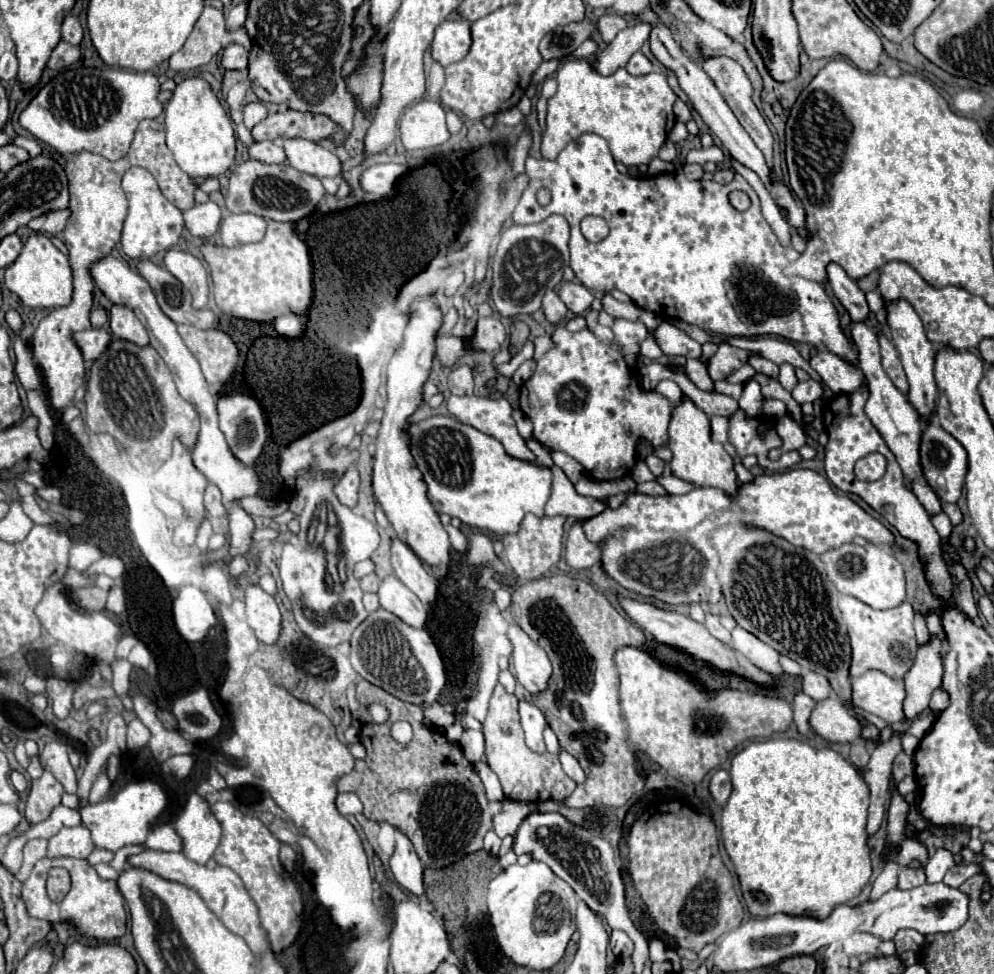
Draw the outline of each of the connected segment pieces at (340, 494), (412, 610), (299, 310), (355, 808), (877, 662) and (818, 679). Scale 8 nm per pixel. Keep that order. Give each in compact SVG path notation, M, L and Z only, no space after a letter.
M350 467L342 477L340 481L334 485L334 493L336 497L340 499L342 505L346 507L354 507L358 503L358 471L356 467Z
M388 575L378 589L380 607L400 617L410 627L422 629L428 619L428 607L420 603L420 599L394 575Z
M270 221L267 226L266 237L260 241L260 243L252 243L252 245L240 245L240 247L224 247L224 245L216 245L216 243L210 243L210 241L204 241L202 247L200 247L206 263L210 265L210 275L212 275L212 281L214 281L214 299L216 299L216 305L222 309L222 313L226 315L232 315L232 317L238 317L238 319L248 319L248 321L262 321L262 323L271 323L274 326L276 317L280 315L303 315L298 316L304 319L304 331L306 331L306 321L308 321L308 305L312 301L312 263L310 263L310 257L308 257L308 247L296 237L294 233L294 224L289 222Z
M338 793L336 807L342 815L356 815L362 811L362 801L354 793Z
M840 597L840 611L844 615L850 647L852 647L852 665L850 665L850 677L856 679L862 673L876 669L886 673L892 679L902 679L908 669L914 663L916 657L916 637L914 637L914 609L908 601L902 605L888 609L888 611L876 611L862 601L856 601L854 597Z
M810 671L810 673L806 673L802 677L802 691L808 697L812 697L816 703L820 703L820 701L830 697L832 687L830 687L830 683L828 683L828 679L824 675L818 675L818 673Z

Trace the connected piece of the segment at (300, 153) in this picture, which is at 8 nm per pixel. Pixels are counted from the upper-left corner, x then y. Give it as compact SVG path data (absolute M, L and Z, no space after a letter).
M286 139L284 151L286 151L288 163L296 171L314 175L318 179L338 177L342 173L342 163L338 155L334 155L330 149L324 149L318 143L304 141L304 139Z

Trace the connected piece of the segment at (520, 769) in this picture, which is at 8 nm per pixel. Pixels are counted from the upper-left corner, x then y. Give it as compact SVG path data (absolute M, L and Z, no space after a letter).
M496 685L494 689L486 721L482 723L482 733L486 737L488 765L498 775L502 783L502 791L508 799L526 801L526 803L542 803L546 799L554 799L562 803L576 789L576 783L560 769L560 761L556 755L534 753L524 743L524 731L520 727L520 717L518 717L518 699L506 693L502 685Z

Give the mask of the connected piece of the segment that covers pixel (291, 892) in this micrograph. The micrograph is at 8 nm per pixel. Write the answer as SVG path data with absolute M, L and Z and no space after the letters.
M214 803L212 811L216 813L216 819L222 825L222 841L214 853L216 863L230 867L234 873L240 875L250 897L256 901L260 909L260 921L268 933L272 951L284 951L294 941L294 935L300 927L302 895L292 875L286 873L280 865L278 851L282 843L268 831L268 827L260 819L244 815L232 803Z

